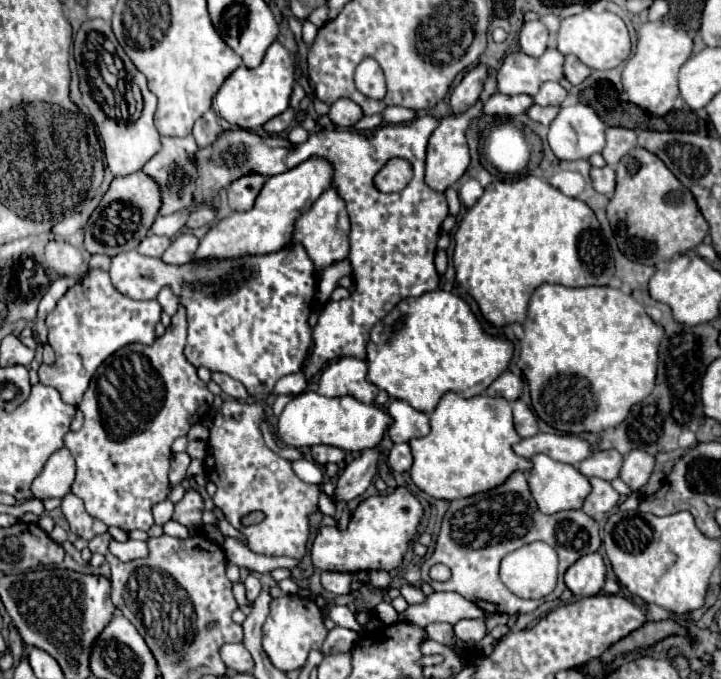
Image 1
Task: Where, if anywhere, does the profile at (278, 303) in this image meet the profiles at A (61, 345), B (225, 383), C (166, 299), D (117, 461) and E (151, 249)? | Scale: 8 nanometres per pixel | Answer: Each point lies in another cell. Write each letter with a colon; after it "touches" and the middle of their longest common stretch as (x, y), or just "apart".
A: touches (123, 293)
B: touches (234, 379)
C: touches (172, 293)
D: touches (187, 339)
E: touches (147, 255)

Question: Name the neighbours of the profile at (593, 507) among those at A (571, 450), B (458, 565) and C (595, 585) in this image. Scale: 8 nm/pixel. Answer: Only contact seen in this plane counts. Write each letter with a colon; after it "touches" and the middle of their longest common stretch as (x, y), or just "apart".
A: apart
B: touches (588, 513)
C: apart

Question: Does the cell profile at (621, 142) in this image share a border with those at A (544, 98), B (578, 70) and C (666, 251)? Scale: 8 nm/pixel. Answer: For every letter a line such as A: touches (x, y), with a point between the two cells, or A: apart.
A: apart
B: apart
C: touches (626, 154)

